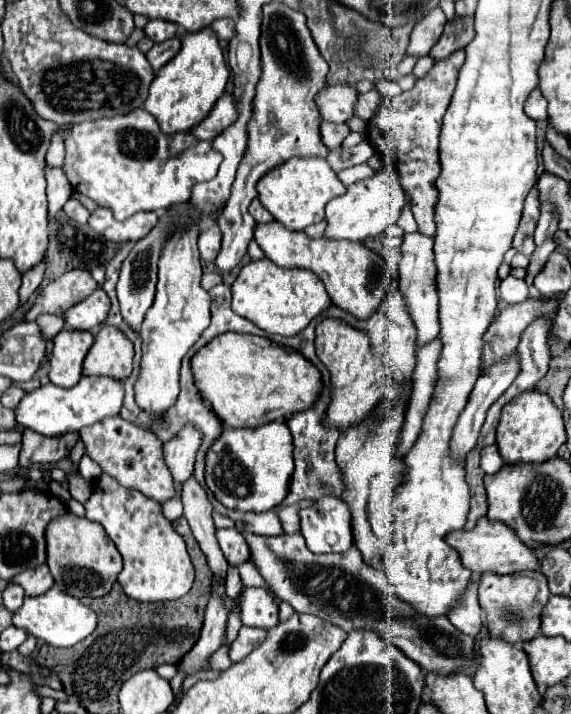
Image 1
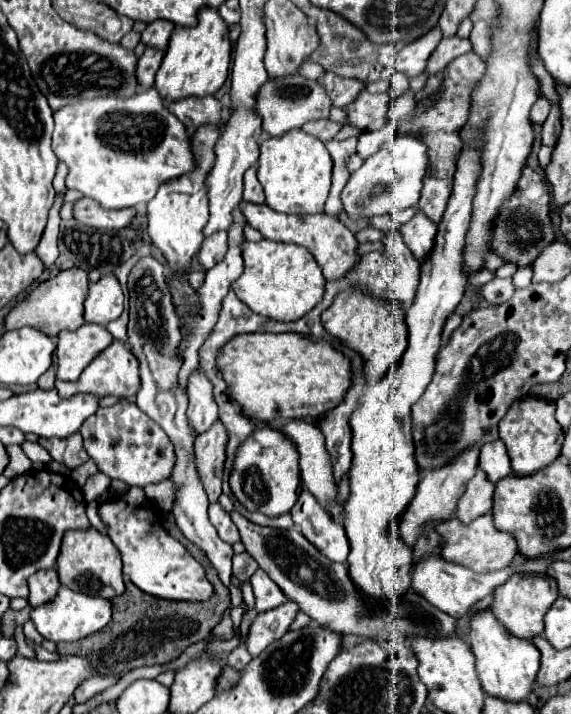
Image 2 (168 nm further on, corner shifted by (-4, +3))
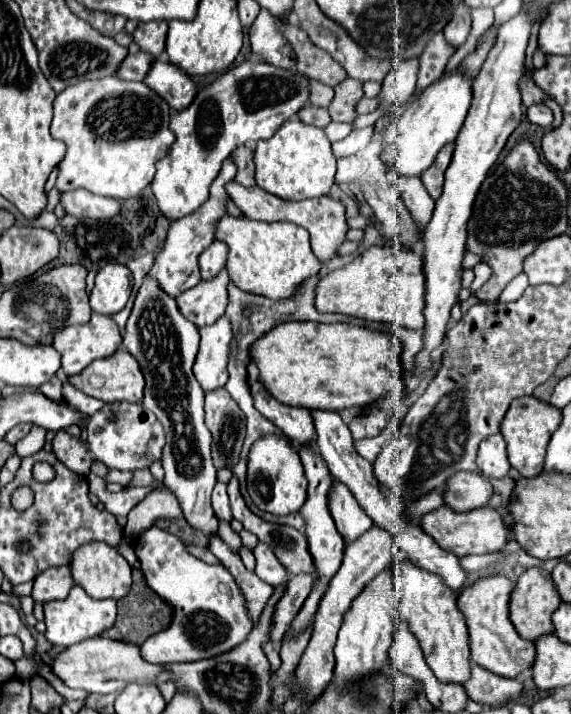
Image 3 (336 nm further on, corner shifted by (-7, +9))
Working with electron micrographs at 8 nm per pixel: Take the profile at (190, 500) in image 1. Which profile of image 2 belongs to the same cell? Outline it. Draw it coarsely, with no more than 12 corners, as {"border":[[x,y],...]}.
{"border":[[224,426],[194,442],[196,472],[216,502],[222,492]]}

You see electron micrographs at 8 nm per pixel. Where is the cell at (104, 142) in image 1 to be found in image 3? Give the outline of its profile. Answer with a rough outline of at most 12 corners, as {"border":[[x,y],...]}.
{"border":[[141,82],[57,94],[59,192],[125,200],[175,142]]}

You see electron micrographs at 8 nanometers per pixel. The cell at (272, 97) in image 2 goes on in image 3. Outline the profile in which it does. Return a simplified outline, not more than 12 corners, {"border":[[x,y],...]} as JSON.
{"border":[[245,60],[171,112],[151,182],[179,220],[237,146],[307,104],[299,72]]}

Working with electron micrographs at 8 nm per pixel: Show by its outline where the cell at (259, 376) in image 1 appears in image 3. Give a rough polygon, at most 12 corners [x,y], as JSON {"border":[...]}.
{"border":[[287,322],[253,344],[283,404],[345,410],[405,388],[389,332]]}

